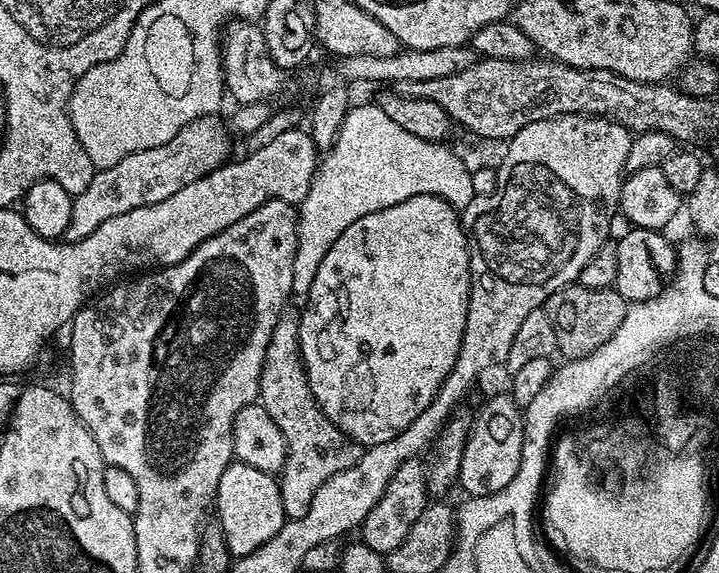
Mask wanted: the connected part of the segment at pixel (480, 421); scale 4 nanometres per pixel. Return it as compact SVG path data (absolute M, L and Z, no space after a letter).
M511 395L496 396L493 400L488 400L480 408L480 413L475 413L472 429L466 442L466 450L462 454L460 463L460 475L458 477L459 487L464 487L468 491L469 497L489 496L506 486L518 474L518 466L522 458L522 442L524 441L524 418L522 409L512 401Z

